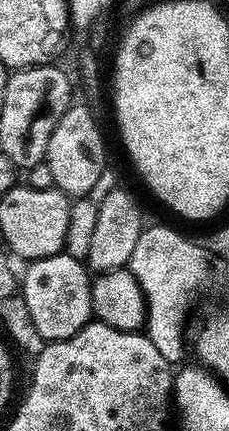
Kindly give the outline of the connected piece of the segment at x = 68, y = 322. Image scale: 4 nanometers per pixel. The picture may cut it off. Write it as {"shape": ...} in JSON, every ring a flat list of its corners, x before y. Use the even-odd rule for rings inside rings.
{"shape":[[67,252,26,264,20,292,30,318,44,342,64,341,86,326,92,318,91,277,86,264],[89,274,89,276,87,275]]}

